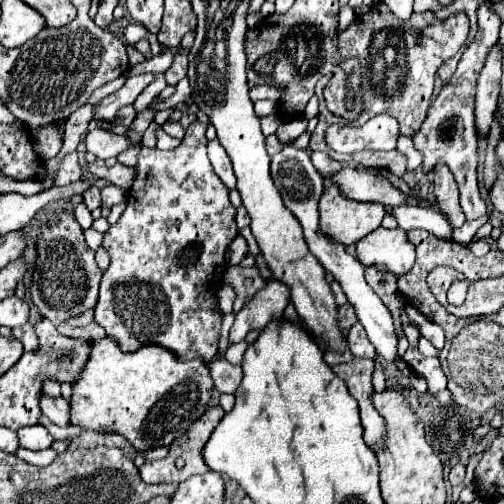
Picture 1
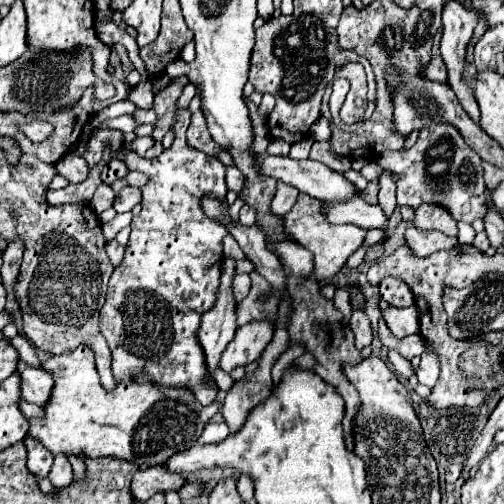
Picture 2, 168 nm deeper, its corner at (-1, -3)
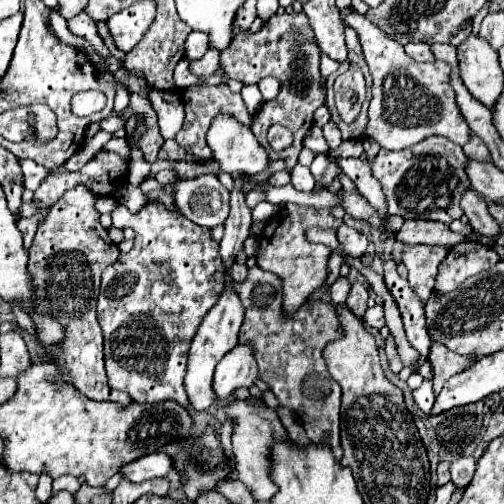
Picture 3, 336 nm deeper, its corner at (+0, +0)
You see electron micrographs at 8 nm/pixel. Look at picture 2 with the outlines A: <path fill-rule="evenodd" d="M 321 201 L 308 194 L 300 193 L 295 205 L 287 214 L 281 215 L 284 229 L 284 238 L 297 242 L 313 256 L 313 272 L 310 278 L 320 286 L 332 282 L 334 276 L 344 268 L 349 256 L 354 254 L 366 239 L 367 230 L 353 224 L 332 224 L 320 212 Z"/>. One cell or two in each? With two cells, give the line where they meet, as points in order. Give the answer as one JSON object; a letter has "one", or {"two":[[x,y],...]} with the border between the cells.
{"A":"one"}

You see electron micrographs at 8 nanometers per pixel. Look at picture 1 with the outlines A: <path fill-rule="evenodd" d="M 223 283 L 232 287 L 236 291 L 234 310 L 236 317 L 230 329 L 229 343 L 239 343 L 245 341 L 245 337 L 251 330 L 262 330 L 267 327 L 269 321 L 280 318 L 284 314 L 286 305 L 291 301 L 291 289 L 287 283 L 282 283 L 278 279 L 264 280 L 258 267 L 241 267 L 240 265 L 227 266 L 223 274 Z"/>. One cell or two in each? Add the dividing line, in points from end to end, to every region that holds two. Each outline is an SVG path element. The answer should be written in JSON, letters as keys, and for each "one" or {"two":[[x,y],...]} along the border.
{"A":{"two":[[267,280],[251,297],[235,313]]}}

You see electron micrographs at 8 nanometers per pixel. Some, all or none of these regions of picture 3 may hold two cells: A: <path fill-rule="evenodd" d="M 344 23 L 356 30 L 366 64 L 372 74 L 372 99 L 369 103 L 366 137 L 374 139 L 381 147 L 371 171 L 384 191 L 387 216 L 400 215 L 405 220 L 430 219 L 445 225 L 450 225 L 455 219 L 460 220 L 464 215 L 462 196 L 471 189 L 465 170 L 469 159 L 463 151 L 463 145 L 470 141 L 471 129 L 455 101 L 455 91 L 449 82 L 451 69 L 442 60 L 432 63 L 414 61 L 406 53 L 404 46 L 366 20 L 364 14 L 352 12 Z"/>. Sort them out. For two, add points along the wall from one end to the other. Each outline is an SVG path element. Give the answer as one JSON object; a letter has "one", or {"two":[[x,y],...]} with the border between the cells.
{"A":{"two":[[462,146],[445,136],[431,135],[426,136],[409,147],[399,150],[380,148]]}}

